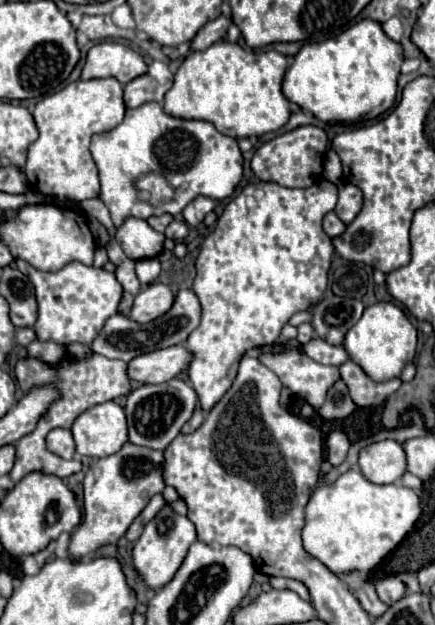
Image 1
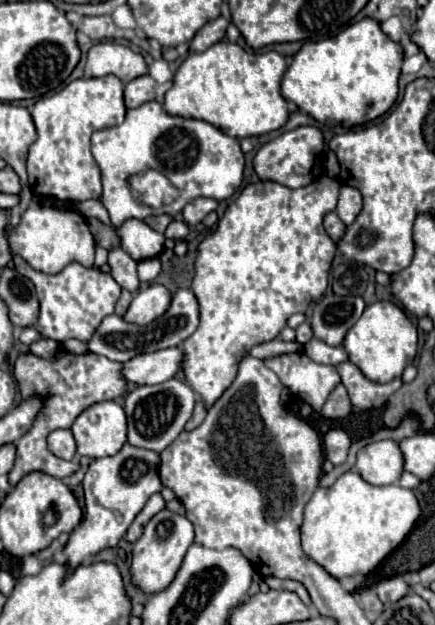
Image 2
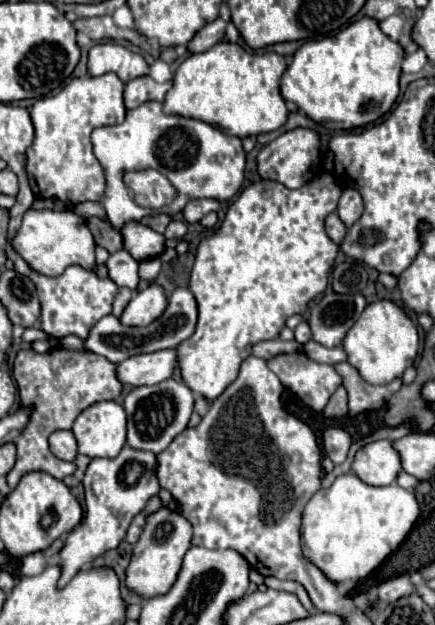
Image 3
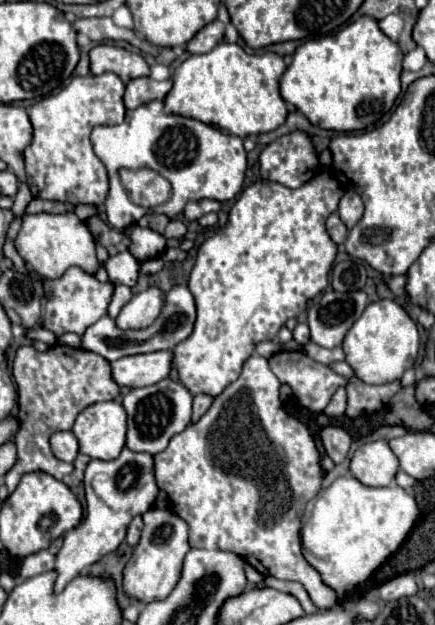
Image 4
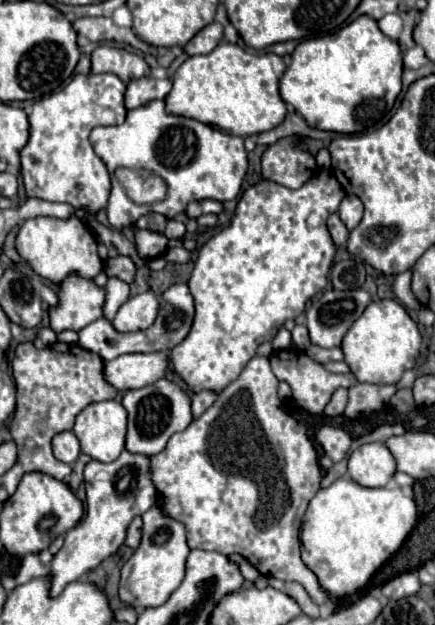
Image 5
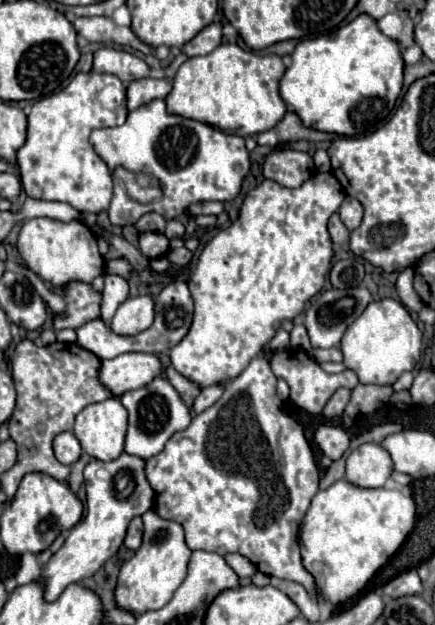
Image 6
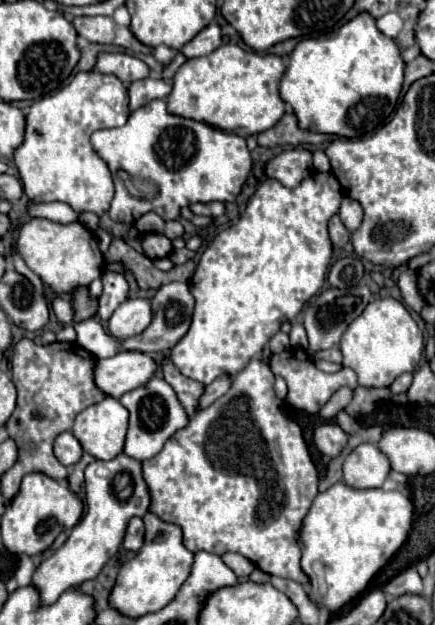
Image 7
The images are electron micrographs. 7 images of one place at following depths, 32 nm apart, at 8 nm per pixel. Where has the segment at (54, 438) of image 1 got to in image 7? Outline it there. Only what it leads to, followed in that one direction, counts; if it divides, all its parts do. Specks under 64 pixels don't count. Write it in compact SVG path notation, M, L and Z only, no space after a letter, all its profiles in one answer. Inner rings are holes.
M62 432L54 442L54 454L64 466L72 466L82 458L82 446L72 432Z

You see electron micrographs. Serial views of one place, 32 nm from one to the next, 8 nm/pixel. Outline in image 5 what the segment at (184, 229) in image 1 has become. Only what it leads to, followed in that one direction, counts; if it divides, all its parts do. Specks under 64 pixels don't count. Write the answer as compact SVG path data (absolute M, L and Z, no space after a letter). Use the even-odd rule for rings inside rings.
M170 220L164 231L164 236L166 236L166 238L182 238L184 232L186 232L186 228L184 228L182 222L178 222L178 220Z

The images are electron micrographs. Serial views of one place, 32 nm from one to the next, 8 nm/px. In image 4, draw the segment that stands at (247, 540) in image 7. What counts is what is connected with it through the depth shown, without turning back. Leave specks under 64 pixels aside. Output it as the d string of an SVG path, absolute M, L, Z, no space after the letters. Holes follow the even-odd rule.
M256 356L254 358L248 358L244 362L244 368L242 368L242 374L238 376L238 380L234 380L230 386L226 386L226 390L214 398L210 410L194 424L190 424L184 432L176 434L170 438L170 444L166 450L162 450L160 454L154 456L154 476L156 476L156 484L162 492L168 494L168 502L170 502L170 512L178 518L182 518L188 528L190 528L190 546L192 548L206 548L206 550L222 550L222 552L234 552L238 556L242 556L246 562L250 562L262 576L274 576L274 578L280 578L280 580L294 580L294 582L300 582L308 596L312 598L312 602L318 606L318 608L334 608L340 604L340 596L336 592L332 592L318 576L318 572L302 558L302 552L300 552L300 514L298 510L304 510L306 502L312 500L312 496L316 496L316 492L320 490L320 482L322 482L322 468L320 468L320 454L318 454L318 448L314 444L314 438L310 434L310 430L298 422L294 416L286 414L282 408L280 408L280 398L278 398L278 390L280 390L280 382L278 378L274 376L274 372L270 370L268 366L268 360L262 358L262 356Z

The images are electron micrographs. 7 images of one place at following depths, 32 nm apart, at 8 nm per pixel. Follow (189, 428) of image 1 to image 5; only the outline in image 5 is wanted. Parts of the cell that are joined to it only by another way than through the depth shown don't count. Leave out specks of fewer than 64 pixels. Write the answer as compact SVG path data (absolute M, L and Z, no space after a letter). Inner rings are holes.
M202 390L202 392L198 392L192 398L192 414L194 414L194 418L200 416L206 408L210 408L218 400L218 396L220 396L220 392L214 392L214 390Z

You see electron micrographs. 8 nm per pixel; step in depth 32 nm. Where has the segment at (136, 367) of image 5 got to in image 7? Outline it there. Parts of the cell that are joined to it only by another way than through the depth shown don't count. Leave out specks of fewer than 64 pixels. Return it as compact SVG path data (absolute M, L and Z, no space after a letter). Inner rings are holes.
M118 352L110 358L98 358L94 366L96 386L112 398L144 386L156 372L158 364L144 352Z

